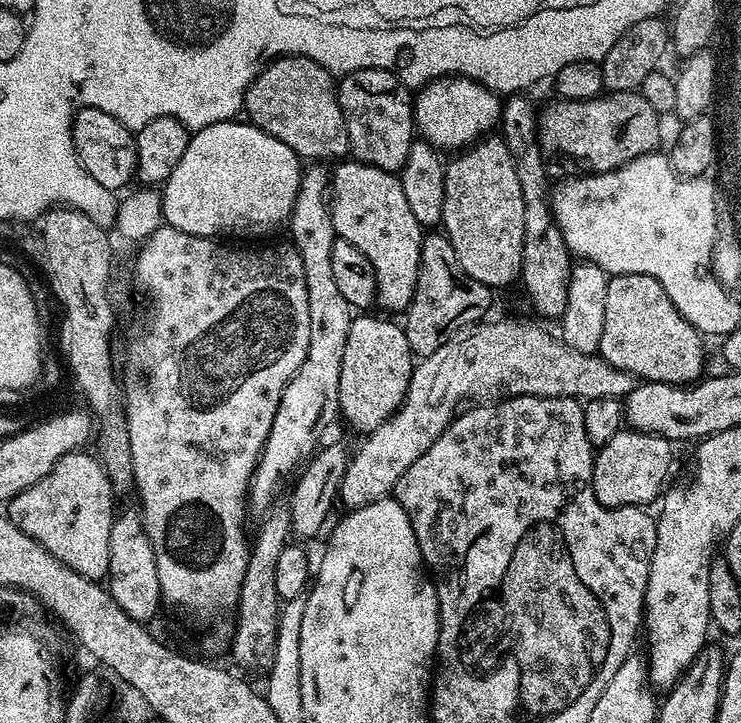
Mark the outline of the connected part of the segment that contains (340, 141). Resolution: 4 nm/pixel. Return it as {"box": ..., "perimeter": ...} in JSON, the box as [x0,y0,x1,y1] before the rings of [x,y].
{"box":[244,56,348,162],"perimeter":[[[282,56],[278,58],[278,66],[269,63],[267,68],[270,74],[261,71],[256,77],[258,86],[251,84],[244,95],[244,106],[250,106],[247,119],[278,138],[278,142],[286,142],[305,161],[329,162],[347,157],[348,127],[336,96],[338,84],[333,73],[305,56]]]}

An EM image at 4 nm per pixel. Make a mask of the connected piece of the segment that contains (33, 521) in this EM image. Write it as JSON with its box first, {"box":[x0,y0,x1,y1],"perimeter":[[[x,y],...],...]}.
{"box":[6,451,114,582],"perimeter":[[[87,451],[68,452],[54,466],[46,478],[22,490],[22,494],[7,501],[6,515],[30,538],[54,554],[78,574],[97,582],[108,575],[110,530],[114,519],[112,512],[113,481],[95,455]]]}

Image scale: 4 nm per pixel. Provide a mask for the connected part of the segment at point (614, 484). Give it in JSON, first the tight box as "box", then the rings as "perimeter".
{"box":[593,430,673,508],"perimeter":[[[621,430],[610,442],[599,445],[593,466],[593,490],[598,502],[608,508],[624,505],[648,506],[665,491],[664,479],[672,464],[673,441],[655,432]]]}

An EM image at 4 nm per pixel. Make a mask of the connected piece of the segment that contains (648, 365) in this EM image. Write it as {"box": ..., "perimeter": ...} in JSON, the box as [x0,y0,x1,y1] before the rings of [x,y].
{"box":[599,274,705,386],"perimeter":[[[626,274],[612,276],[606,290],[605,324],[599,342],[599,355],[606,362],[613,364],[618,370],[626,370],[641,381],[657,380],[663,384],[687,386],[701,379],[700,371],[704,368],[705,337],[670,302],[666,290],[654,278],[646,274]]]}

